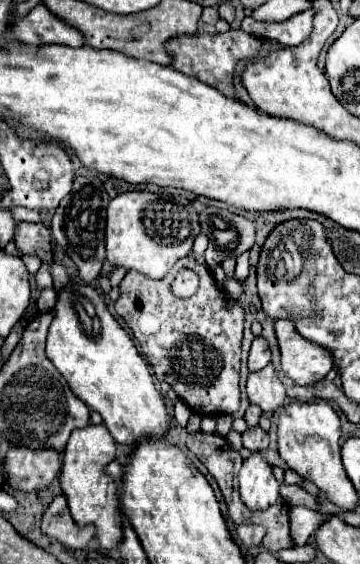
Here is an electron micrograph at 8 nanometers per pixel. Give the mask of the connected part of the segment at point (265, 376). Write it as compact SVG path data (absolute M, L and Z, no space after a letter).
M266 365L264 369L250 373L248 383L246 383L246 393L252 405L258 405L264 413L274 413L278 411L284 401L286 393L278 377L274 375L274 367Z

